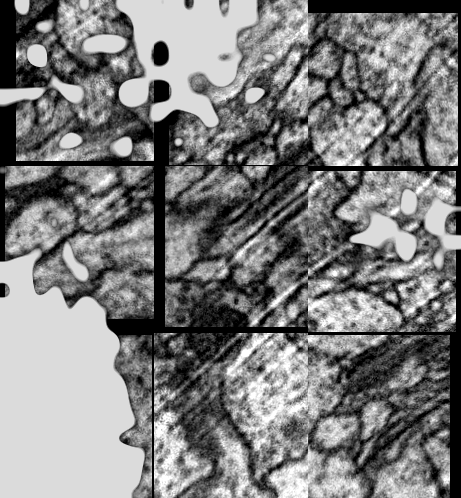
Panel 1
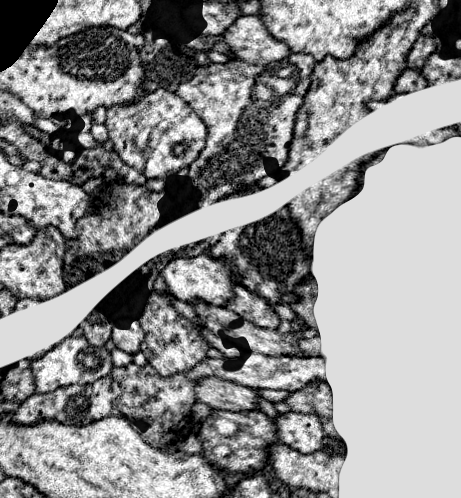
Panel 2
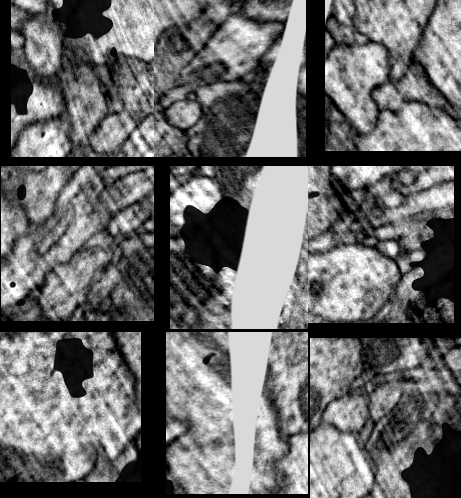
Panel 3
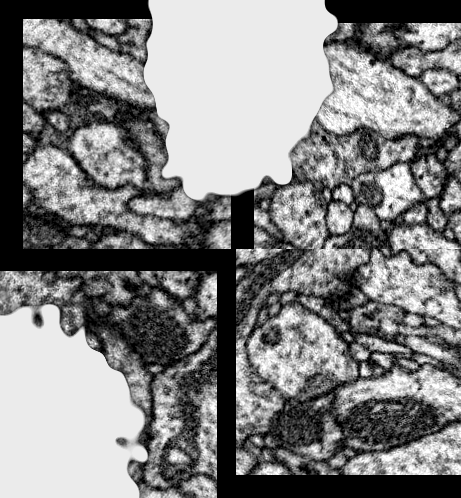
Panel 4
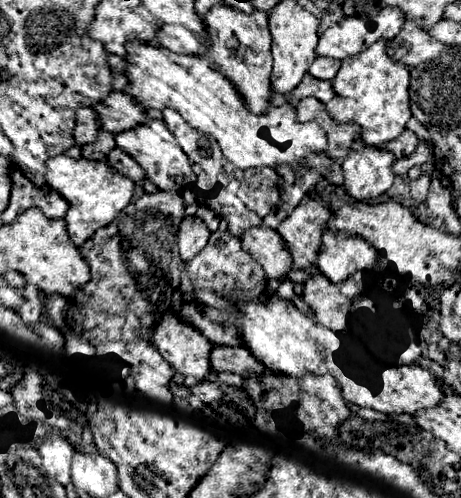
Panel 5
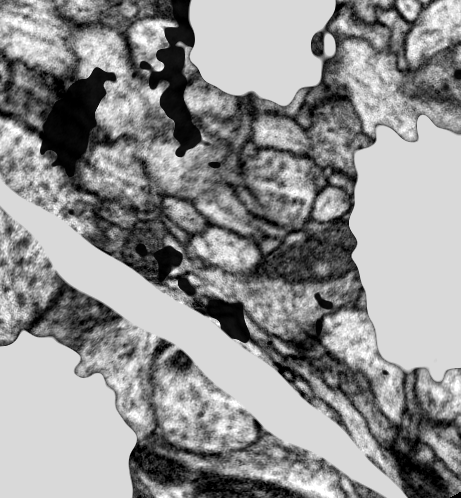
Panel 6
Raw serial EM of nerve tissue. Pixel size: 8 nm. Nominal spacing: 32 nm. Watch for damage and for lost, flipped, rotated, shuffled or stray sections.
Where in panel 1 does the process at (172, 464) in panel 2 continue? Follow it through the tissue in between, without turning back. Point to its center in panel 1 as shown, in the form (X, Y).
(263, 40)

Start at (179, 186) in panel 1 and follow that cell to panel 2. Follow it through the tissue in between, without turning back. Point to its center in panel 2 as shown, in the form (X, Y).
(226, 394)

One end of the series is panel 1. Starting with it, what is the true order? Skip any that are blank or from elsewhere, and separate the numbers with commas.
1, 5, 6, 3, 4, 2

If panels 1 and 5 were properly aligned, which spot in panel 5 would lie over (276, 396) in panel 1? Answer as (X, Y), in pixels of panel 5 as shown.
(167, 437)

